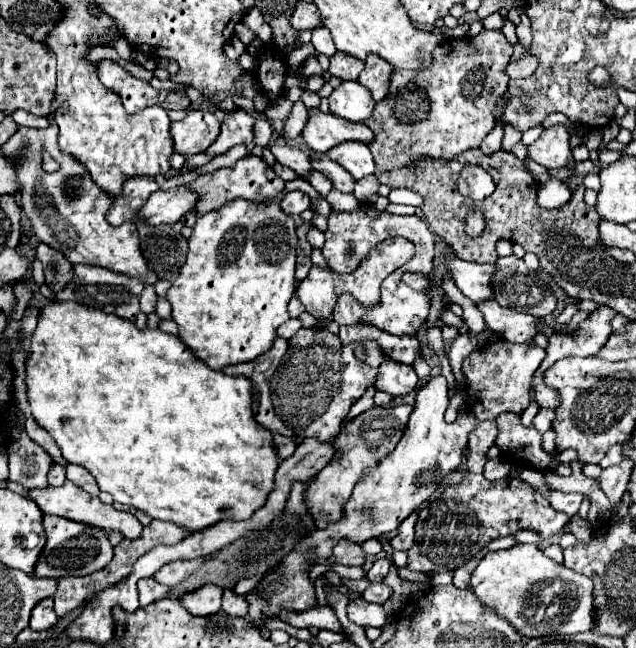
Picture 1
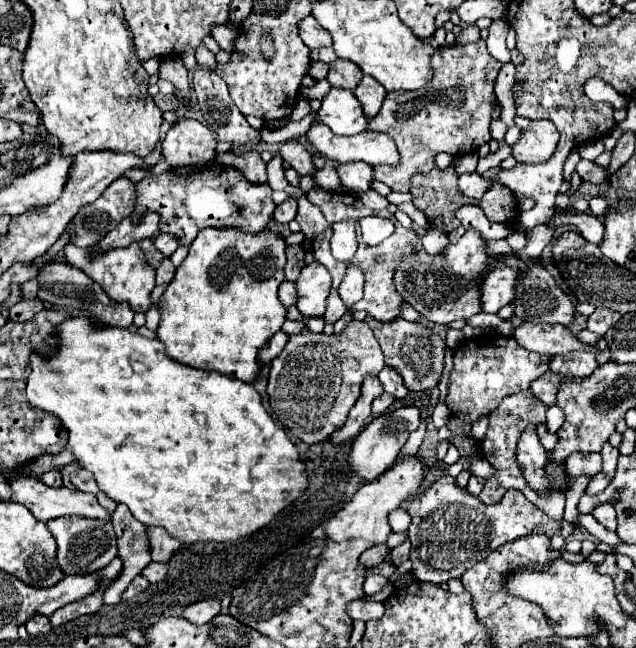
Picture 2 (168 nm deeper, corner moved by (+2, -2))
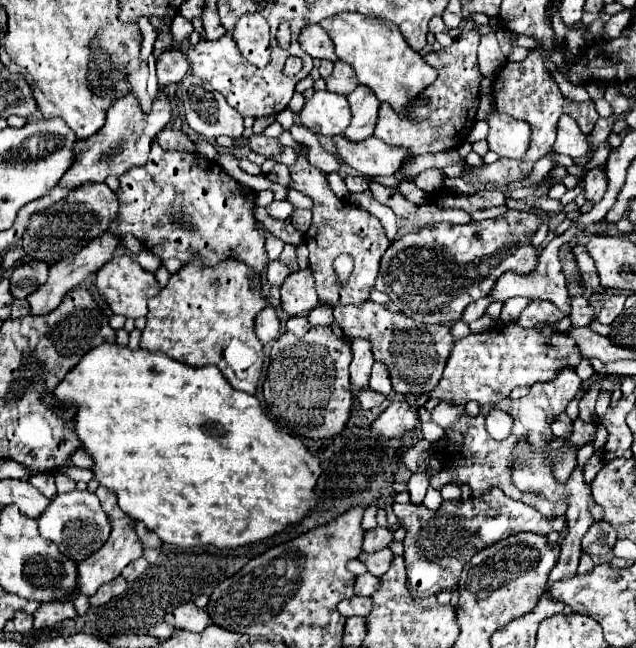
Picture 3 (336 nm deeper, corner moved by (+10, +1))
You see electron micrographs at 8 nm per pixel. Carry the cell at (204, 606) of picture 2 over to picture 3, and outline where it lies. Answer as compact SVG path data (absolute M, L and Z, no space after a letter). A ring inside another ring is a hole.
M187 602L187 604L175 608L173 612L169 612L165 616L165 622L173 628L179 628L179 630L201 632L201 630L207 628L207 624L211 620L209 620L209 614L203 608L197 608L193 602Z

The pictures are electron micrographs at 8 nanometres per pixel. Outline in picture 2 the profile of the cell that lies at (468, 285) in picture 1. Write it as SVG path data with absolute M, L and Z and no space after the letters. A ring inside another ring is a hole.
M493 267L481 277L481 311L497 313L513 301L515 285L519 279L517 269Z

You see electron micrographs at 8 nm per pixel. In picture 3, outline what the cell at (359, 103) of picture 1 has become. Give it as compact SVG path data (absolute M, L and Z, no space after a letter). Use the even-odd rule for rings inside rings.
M327 90L315 92L299 112L299 120L305 128L323 136L339 136L351 122L351 108L345 96L331 94Z

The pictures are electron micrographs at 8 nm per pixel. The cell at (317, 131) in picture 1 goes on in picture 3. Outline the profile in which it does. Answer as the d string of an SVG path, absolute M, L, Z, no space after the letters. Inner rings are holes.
M335 136L335 142L343 162L367 178L373 178L379 174L391 176L403 166L405 158L411 156L403 148L387 146L375 136L367 138L365 142L349 142L343 136Z

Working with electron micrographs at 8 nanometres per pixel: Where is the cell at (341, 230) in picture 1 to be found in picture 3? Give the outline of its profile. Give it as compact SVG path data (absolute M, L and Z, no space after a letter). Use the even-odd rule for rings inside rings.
M299 144L297 156L299 156L297 164L289 166L291 174L289 188L307 194L313 200L313 224L309 238L313 240L313 244L307 244L307 248L309 248L309 268L313 270L317 282L319 300L321 304L363 304L369 298L371 286L375 284L379 272L379 260L391 242L385 238L383 226L375 216L353 206L347 200L339 200L333 194L333 190L327 184L327 174L309 164L305 144ZM339 254L351 254L355 260L355 268L345 284L339 284L333 268L333 260Z

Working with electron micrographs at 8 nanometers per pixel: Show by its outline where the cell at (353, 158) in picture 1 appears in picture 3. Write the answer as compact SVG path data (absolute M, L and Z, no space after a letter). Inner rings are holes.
M347 176L345 184L347 184L349 192L363 192L369 187L368 182L359 176Z

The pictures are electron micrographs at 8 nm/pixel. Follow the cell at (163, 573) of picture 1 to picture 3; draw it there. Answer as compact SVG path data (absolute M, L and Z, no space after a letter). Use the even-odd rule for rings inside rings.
M139 558L139 560L135 560L135 562L131 562L123 572L121 572L121 576L125 578L125 580L137 580L145 570L147 570L147 560L145 558Z

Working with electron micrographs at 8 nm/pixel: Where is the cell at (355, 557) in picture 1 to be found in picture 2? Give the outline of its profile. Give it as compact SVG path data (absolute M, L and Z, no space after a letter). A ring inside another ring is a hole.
M377 545L377 547L373 547L373 549L367 549L367 551L361 555L361 563L363 563L365 567L375 567L375 565L383 563L385 555L387 555L387 545Z

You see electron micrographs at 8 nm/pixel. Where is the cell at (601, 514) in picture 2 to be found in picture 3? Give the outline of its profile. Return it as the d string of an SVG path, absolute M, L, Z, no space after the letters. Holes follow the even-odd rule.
M597 522L587 530L581 542L581 550L587 552L589 556L607 556L611 554L615 542L617 542L615 530L607 522Z

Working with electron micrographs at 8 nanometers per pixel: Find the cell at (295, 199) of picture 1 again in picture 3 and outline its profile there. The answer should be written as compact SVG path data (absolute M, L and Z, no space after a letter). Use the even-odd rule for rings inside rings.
M275 200L275 202L271 202L267 206L267 212L269 212L269 216L273 216L277 220L287 220L291 216L291 212L293 212L293 206L287 200L283 200L283 202Z

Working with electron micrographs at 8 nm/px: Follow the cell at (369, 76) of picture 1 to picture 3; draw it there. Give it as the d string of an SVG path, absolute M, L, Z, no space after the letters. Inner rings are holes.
M357 86L349 96L351 104L351 124L345 128L343 136L349 138L349 142L361 142L369 136L373 136L375 122L377 122L377 110L379 110L379 100L375 98L373 90L367 90L367 86Z

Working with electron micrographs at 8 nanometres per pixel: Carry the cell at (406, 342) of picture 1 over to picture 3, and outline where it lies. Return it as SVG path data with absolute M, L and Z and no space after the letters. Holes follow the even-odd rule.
M369 300L363 306L331 306L335 322L341 326L343 334L349 338L367 338L373 344L375 360L389 366L393 390L399 394L425 394L431 392L445 368L445 362L453 348L453 334L451 326L427 326L413 322L413 318L391 312L377 302Z

